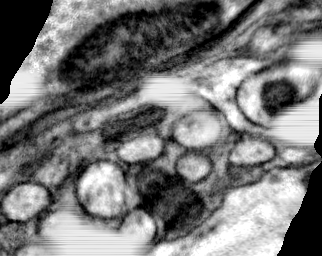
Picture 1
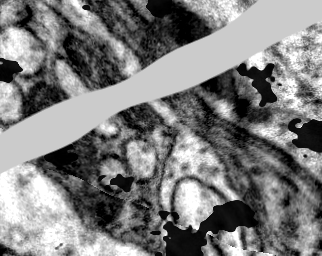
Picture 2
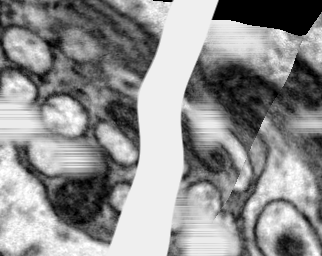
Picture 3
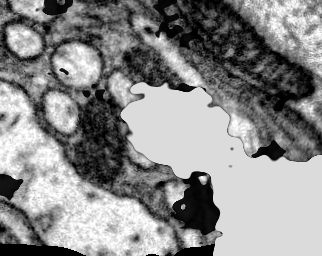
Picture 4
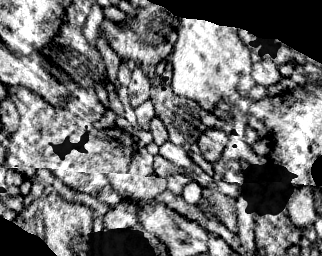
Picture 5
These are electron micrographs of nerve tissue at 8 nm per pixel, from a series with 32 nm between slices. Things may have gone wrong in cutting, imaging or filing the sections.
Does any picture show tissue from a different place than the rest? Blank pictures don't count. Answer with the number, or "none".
5

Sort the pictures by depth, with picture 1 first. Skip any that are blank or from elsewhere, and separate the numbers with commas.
1, 4, 3, 2

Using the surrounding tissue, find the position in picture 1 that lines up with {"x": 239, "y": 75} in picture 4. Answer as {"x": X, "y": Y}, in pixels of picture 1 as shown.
{"x": 170, "y": 54}

